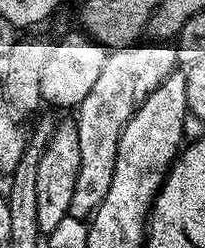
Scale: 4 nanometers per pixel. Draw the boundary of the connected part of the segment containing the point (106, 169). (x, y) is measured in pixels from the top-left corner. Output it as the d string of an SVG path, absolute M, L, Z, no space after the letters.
M144 40L109 53L94 88L90 88L90 96L80 102L80 115L74 118L78 128L80 167L74 184L74 197L70 199L69 219L91 219L100 207L106 192L110 192L110 180L114 180L114 160L122 128L126 128L142 100L162 84L164 75L171 74L177 66L175 45L164 40Z

